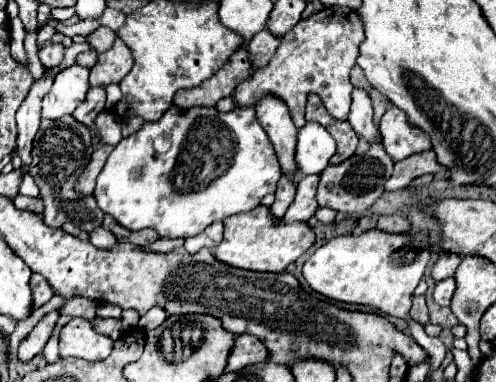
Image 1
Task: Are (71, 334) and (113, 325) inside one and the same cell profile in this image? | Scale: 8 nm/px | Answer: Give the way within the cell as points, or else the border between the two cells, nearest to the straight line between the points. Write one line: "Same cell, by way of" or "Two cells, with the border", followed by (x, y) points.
Two cells, with the border (91, 320), (94, 329), (98, 333), (101, 333), (102, 335), (107, 335), (108, 337), (110, 337), (110, 339), (112, 339), (112, 341), (115, 342)

